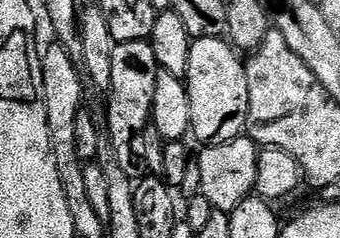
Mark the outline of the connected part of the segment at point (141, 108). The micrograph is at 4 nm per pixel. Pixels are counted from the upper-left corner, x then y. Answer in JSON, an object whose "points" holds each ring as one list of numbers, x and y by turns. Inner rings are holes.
{"points":[[118,41,114,44,106,117,107,123,110,124,111,143,114,145,116,158,119,159,124,174,132,179,140,179,147,173,145,162,139,156,137,144,141,134,151,123,158,72,155,51,149,41]]}

